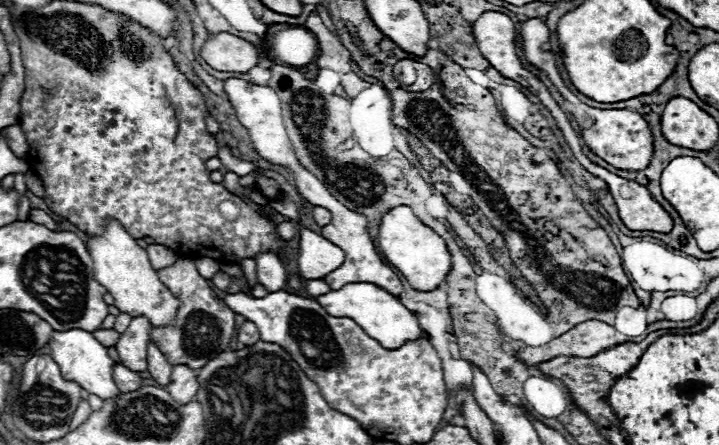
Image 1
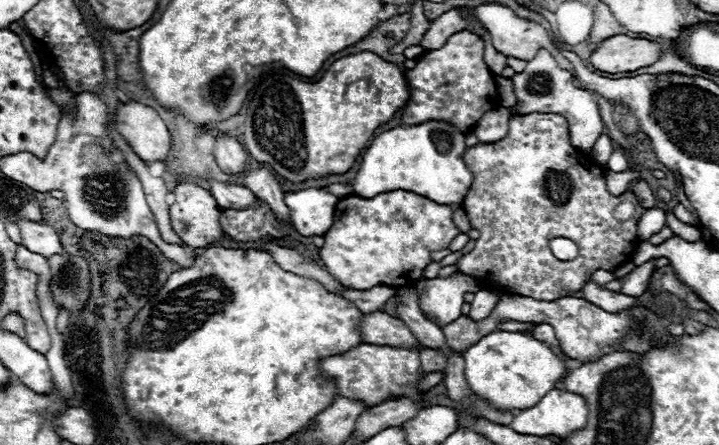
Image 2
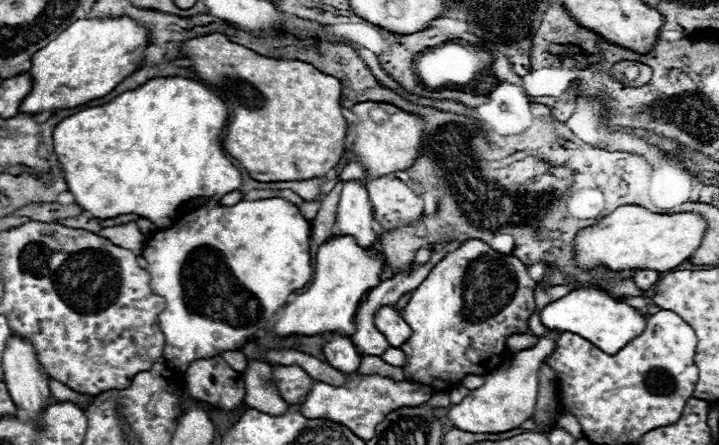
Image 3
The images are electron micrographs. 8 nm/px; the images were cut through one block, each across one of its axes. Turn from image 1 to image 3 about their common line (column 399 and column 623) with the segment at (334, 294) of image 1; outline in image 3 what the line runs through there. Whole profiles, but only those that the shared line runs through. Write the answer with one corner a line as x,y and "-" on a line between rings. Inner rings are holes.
580,288
570,294
566,294
560,300
550,302
542,312
540,320
546,328
558,330
558,332
572,332
582,336
584,340
592,342
606,354
616,354
622,350
630,340
640,336
646,328
648,316
640,314
634,306
626,304
622,298
614,298
604,290
598,288

